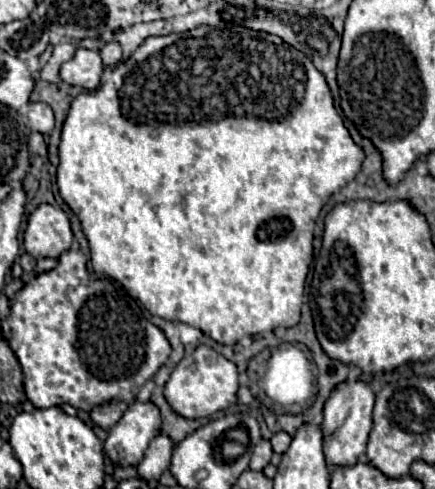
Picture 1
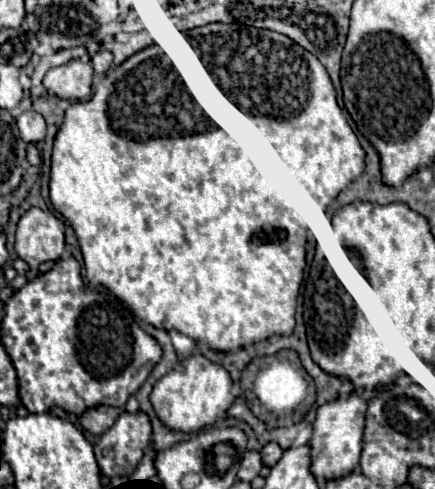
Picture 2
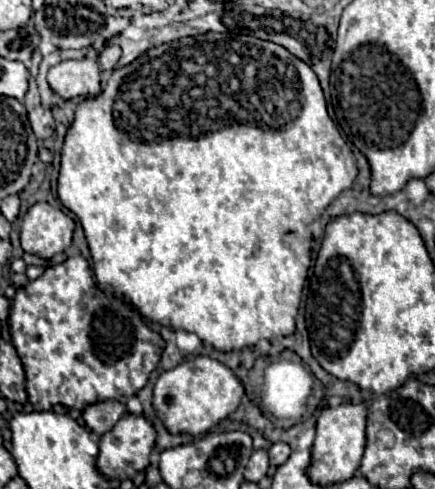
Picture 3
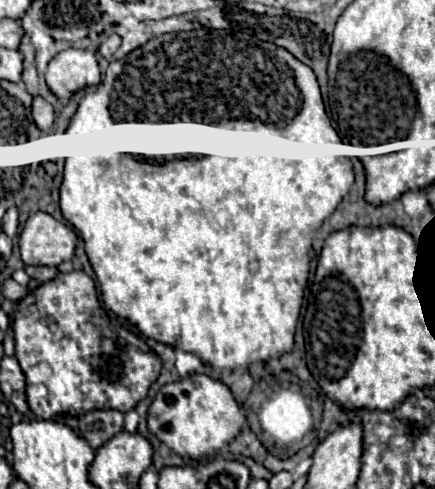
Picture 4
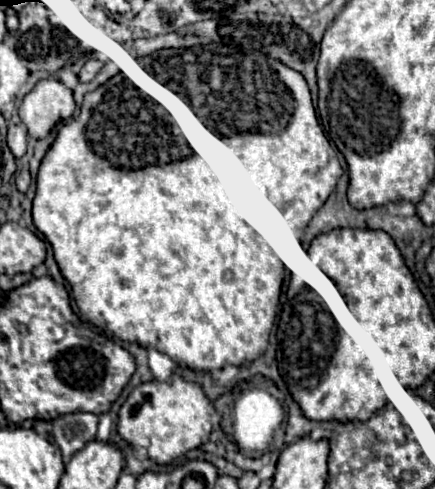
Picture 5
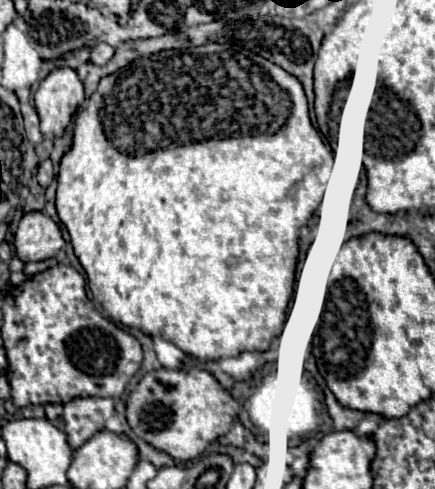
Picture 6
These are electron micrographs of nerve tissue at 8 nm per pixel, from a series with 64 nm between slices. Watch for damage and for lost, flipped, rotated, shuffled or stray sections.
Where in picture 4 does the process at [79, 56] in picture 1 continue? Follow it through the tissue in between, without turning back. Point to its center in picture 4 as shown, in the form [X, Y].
[70, 71]

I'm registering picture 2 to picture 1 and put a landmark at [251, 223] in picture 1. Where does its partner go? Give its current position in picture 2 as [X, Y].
[243, 228]

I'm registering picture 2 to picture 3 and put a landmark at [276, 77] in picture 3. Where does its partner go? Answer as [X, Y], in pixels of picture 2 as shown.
[284, 72]

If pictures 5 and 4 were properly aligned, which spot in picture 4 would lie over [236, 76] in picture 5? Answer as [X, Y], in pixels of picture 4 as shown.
[244, 69]

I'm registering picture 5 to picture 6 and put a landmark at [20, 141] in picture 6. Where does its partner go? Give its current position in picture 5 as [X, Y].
[1, 154]

